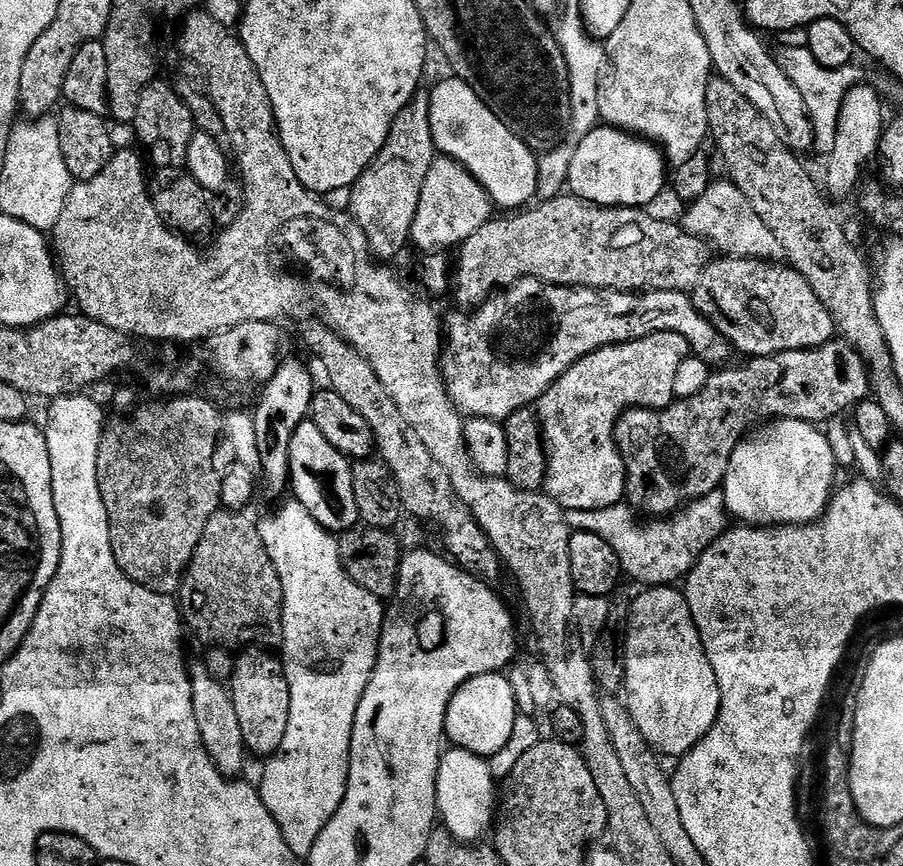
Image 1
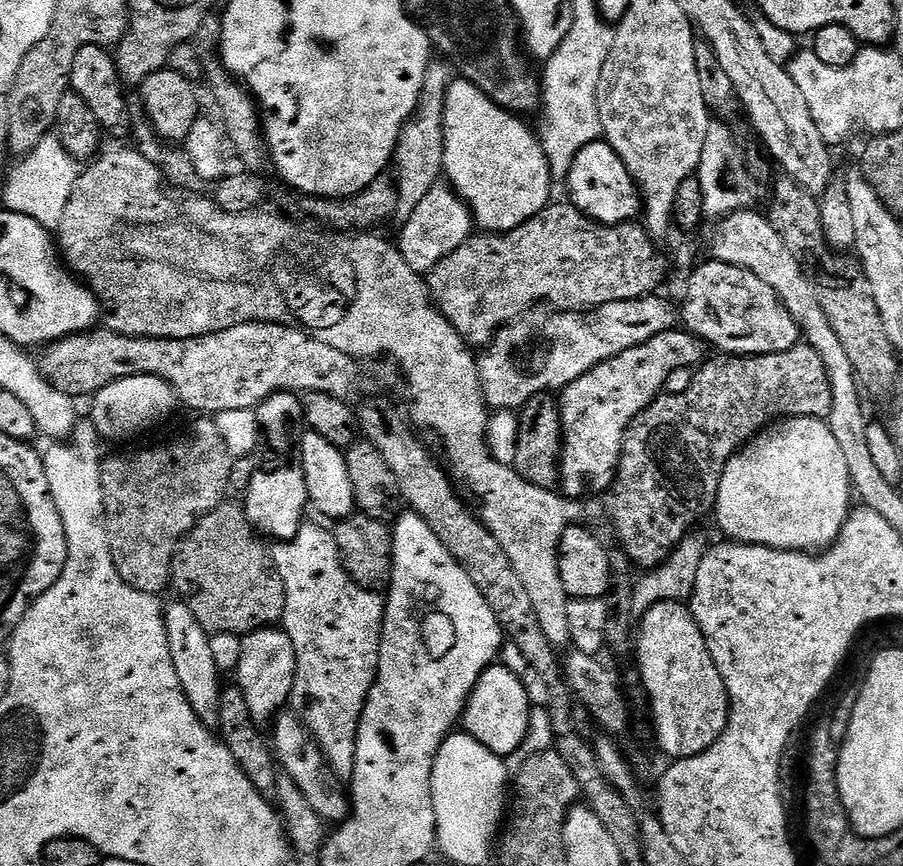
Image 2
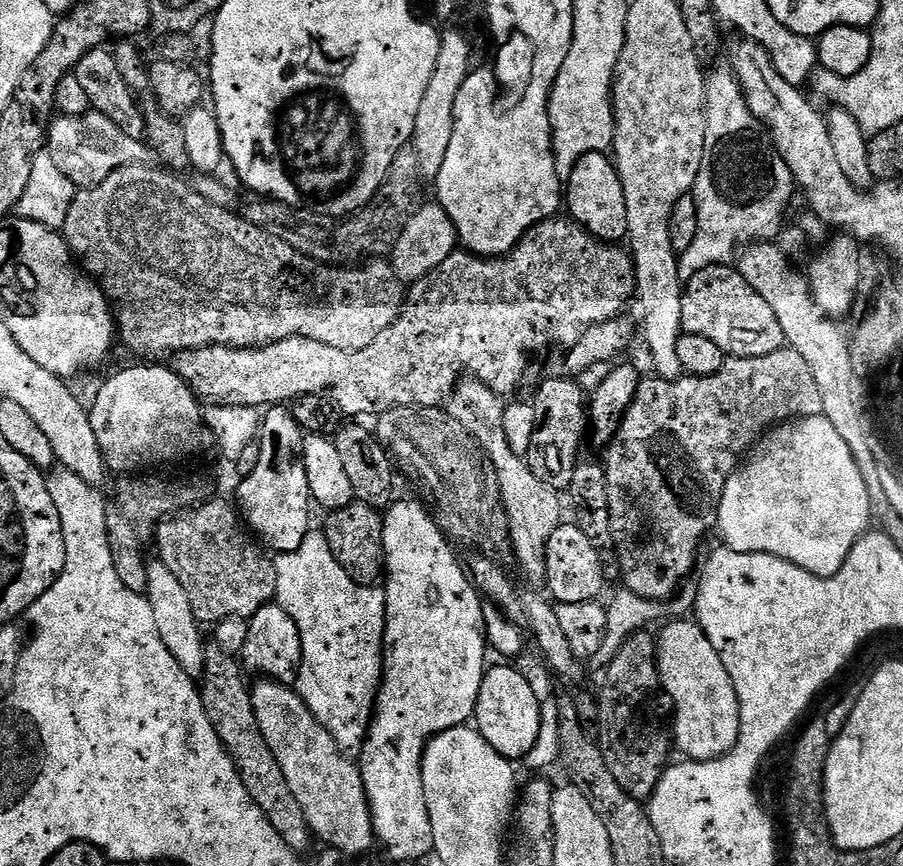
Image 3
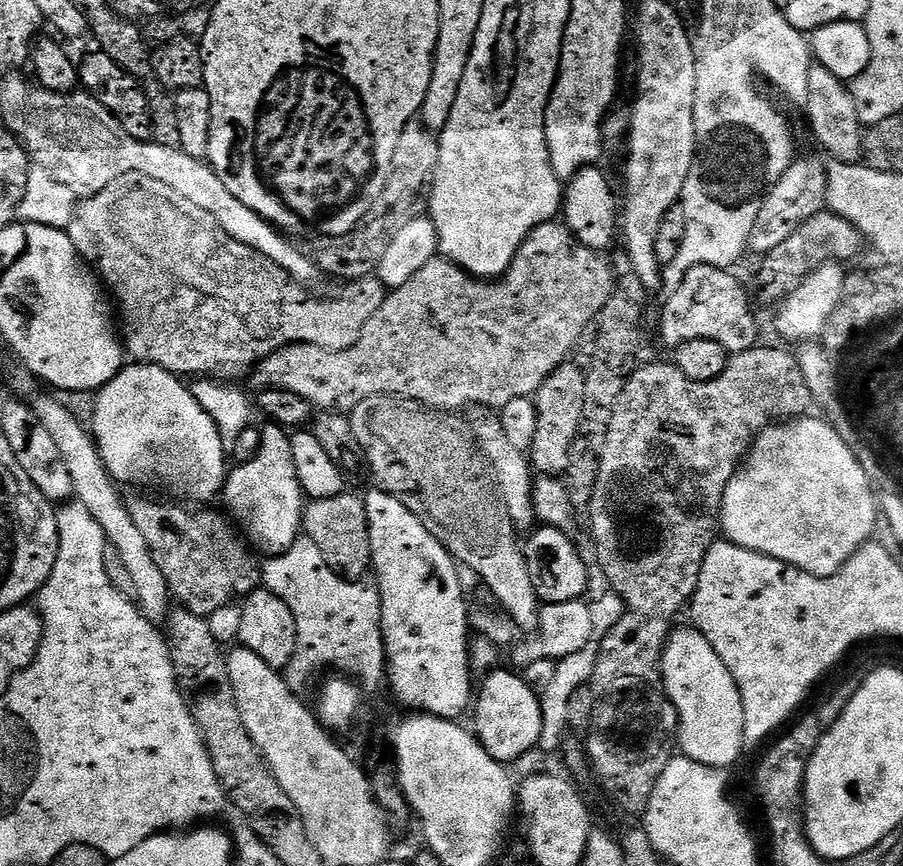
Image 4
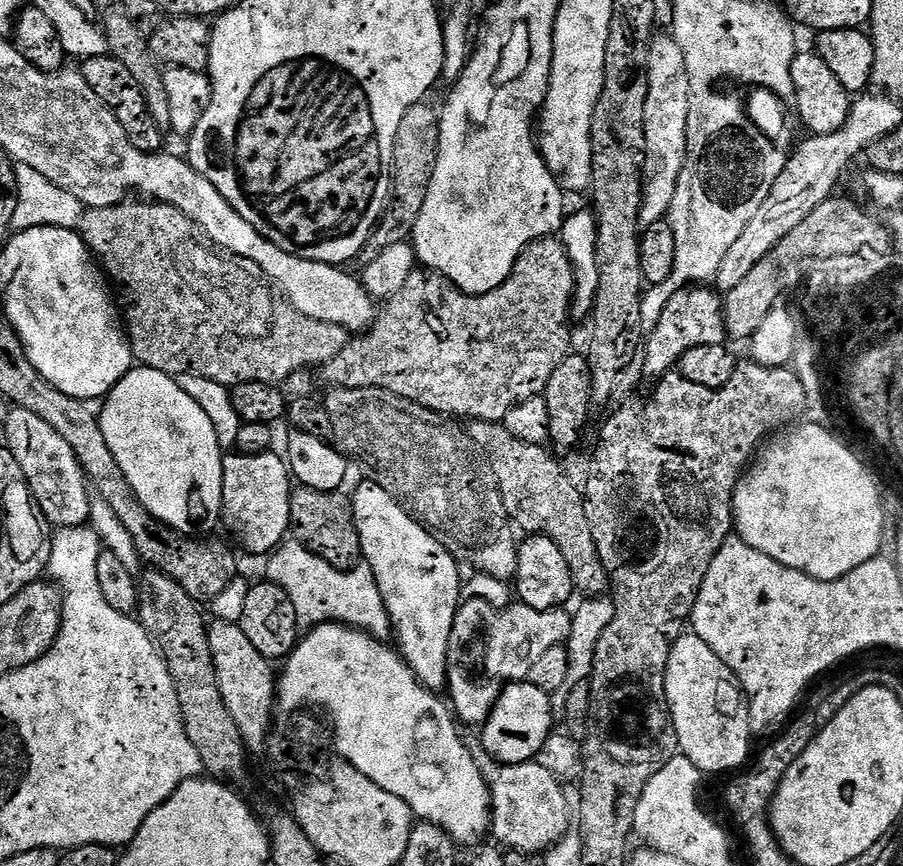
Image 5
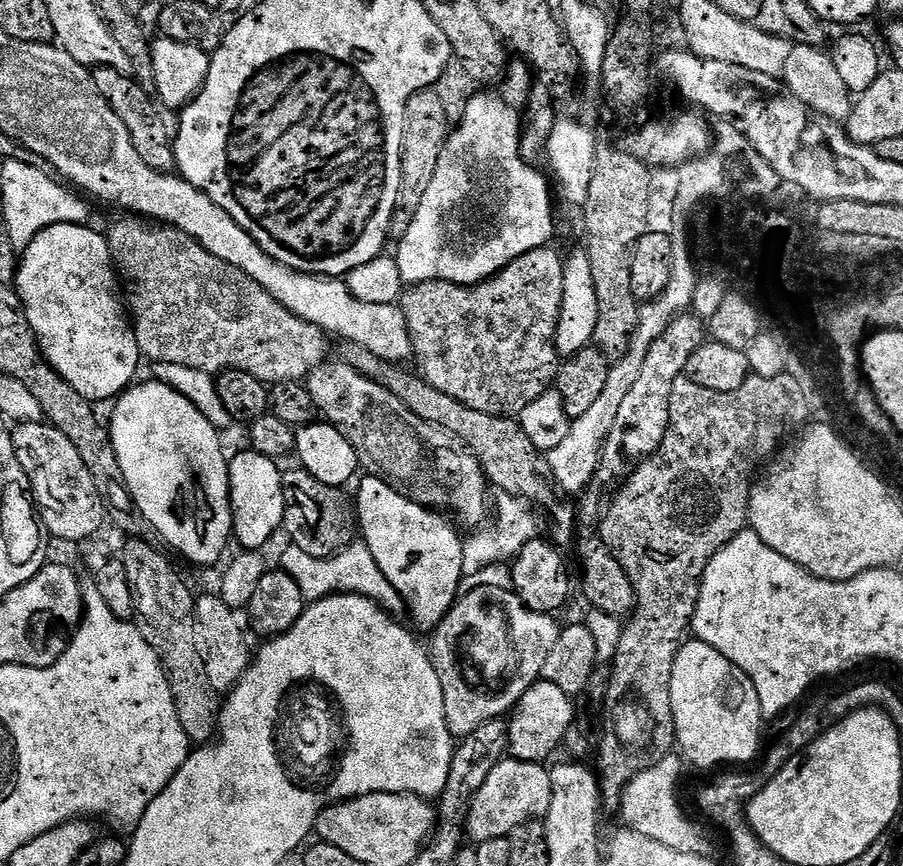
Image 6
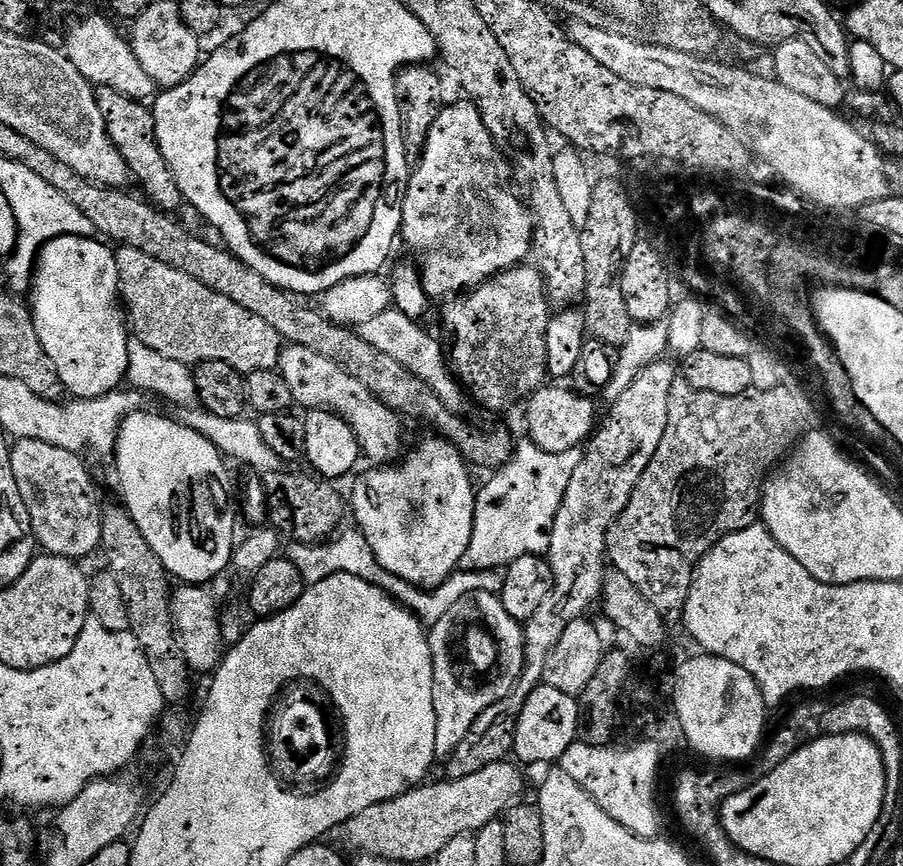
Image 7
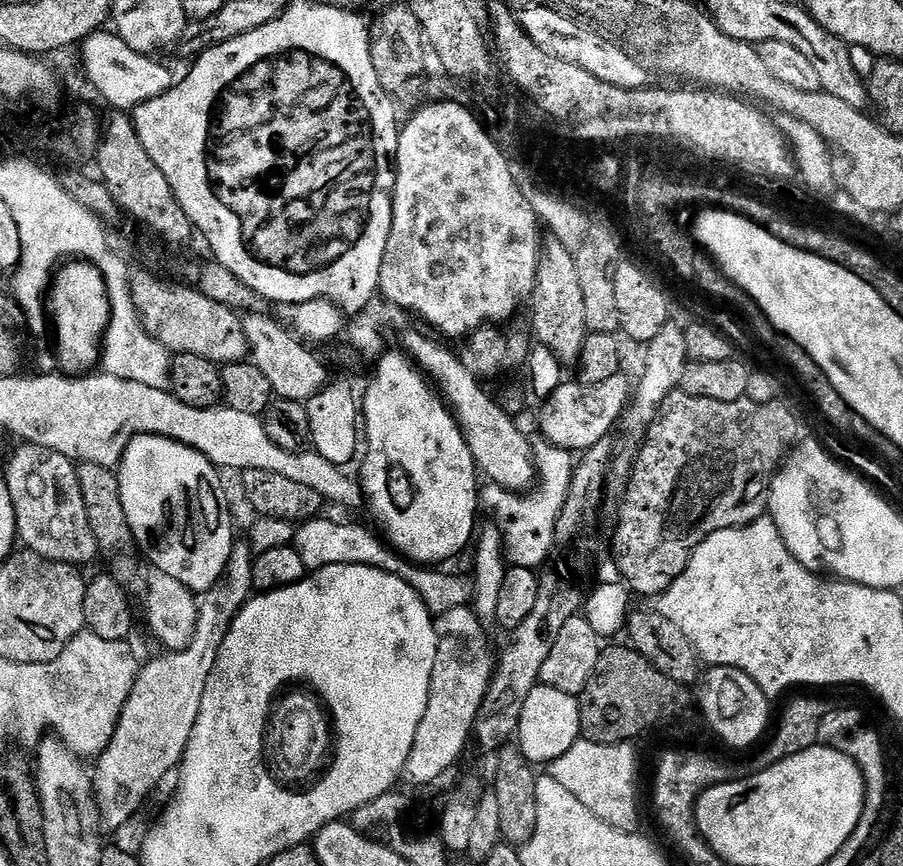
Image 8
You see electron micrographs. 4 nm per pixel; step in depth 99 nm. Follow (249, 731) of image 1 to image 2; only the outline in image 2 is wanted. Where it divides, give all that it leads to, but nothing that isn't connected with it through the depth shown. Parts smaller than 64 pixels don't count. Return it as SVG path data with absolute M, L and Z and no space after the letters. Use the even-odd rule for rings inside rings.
M280 626L258 628L241 639L241 658L234 671L235 687L239 688L242 698L246 698L246 707L250 709L250 718L258 726L267 725L281 715L283 704L287 705L292 699L292 687L296 677L296 655L294 642L290 642L287 632Z

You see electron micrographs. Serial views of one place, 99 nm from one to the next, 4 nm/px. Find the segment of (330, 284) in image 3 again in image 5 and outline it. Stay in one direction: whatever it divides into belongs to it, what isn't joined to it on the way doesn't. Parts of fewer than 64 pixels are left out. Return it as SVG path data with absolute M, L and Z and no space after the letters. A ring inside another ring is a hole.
M132 198L125 203L115 204L114 206L90 208L85 211L83 218L81 218L78 231L81 238L88 244L88 249L92 251L93 257L98 258L101 269L106 273L109 281L118 289L118 292L118 287L120 287L122 320L126 325L128 342L132 345L132 355L145 368L167 372L173 378L179 378L182 374L189 372L195 376L210 378L214 382L225 386L235 386L246 382L262 382L263 380L267 384L280 386L285 383L283 380L290 379L295 372L300 372L303 368L316 367L317 369L326 362L330 362L330 358L342 354L342 350L348 345L350 333L348 329L342 326L323 324L314 318L306 318L298 311L293 311L292 316L287 316L284 312L276 312L276 300L272 297L273 289L257 275L252 263L240 256L225 254L209 240L207 234L190 217L182 214L182 210L178 210L174 206L161 204L151 198ZM184 272L196 272L197 284L184 284Z

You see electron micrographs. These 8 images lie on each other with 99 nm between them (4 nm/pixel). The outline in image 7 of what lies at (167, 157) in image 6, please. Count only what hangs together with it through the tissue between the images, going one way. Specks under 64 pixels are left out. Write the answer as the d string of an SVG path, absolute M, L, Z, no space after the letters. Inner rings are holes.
M96 88L98 110L102 110L102 118L106 122L106 130L114 142L114 146L122 154L131 179L140 183L139 191L157 208L172 214L175 208L182 204L178 190L178 182L158 146L156 123L152 117L152 109L147 103L130 98L118 90Z

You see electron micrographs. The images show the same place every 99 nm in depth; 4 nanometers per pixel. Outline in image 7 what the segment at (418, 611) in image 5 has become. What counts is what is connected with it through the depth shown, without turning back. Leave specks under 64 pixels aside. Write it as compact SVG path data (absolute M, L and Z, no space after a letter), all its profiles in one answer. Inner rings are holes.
M424 440L412 453L409 451L391 466L376 466L373 472L364 472L356 480L350 496L350 508L356 511L355 527L370 542L374 558L390 574L398 574L416 588L431 590L451 578L457 571L471 542L474 530L475 498L477 489L472 486L469 465L449 440Z

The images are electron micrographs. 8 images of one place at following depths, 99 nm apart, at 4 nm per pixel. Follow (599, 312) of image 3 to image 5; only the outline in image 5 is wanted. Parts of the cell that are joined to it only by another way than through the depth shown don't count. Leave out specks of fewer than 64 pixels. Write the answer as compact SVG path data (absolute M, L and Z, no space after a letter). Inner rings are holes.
M559 238L536 240L529 248L524 249L524 253L520 255L510 274L510 278L506 278L506 282L502 282L502 286L498 286L498 290L490 290L490 294L471 296L456 287L455 284L451 284L441 272L414 271L410 274L410 278L406 278L406 286L402 286L402 290L398 290L398 294L388 297L382 311L372 321L371 328L363 334L353 335L349 339L348 345L342 350L342 354L330 358L330 362L322 365L324 380L332 388L381 388L383 392L400 396L403 400L413 400L415 404L420 404L428 411L437 413L444 418L468 416L469 421L495 420L503 422L506 414L510 414L510 410L514 410L514 406L541 395L547 383L550 382L554 370L557 370L563 360L570 355L571 348L568 347L572 344L572 336L568 333L568 324L570 325L572 320L572 295L574 294L575 281L568 251L565 250L564 244Z

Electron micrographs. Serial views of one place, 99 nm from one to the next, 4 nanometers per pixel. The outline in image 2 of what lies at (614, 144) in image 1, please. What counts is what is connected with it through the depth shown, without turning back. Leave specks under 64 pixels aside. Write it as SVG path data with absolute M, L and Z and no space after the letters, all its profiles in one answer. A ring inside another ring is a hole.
M603 139L578 150L578 158L574 158L574 166L570 166L566 187L572 195L569 196L570 203L597 224L627 224L641 215L642 201L636 179Z

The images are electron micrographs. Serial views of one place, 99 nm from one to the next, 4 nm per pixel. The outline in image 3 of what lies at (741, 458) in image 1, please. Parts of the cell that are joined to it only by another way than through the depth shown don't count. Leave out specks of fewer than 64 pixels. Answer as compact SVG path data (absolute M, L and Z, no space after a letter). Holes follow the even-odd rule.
M824 415L805 416L773 427L771 431L757 439L754 447L747 453L746 459L726 482L726 490L722 490L722 502L718 506L716 515L716 528L718 533L720 532L721 538L724 539L721 541L736 552L761 552L777 556L783 560L789 560L791 564L797 564L810 574L825 580L838 574L838 570L842 570L852 547L860 541L861 536L869 531L868 523L871 522L872 516L874 517L872 499L866 488L866 482L862 478L862 470L858 470L858 462L854 460L850 446L846 446L846 442L842 440L842 434L838 434L838 430L834 430L834 426L830 426L830 422Z

